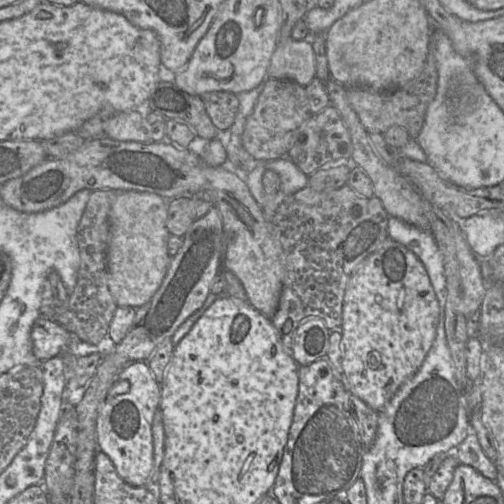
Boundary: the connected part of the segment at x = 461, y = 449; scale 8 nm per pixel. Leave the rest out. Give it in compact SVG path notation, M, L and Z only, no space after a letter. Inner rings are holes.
M473 431L449 454L453 454L459 464L471 466L484 477L496 481L498 468L496 464L489 460L484 454L477 436Z

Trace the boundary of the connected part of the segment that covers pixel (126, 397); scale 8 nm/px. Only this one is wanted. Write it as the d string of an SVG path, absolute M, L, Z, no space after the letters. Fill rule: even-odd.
M147 361L128 363L110 382L105 400L99 407L97 418L98 449L112 461L118 475L129 485L140 487L146 484L154 465L152 422L157 409L161 409L161 384L154 378Z

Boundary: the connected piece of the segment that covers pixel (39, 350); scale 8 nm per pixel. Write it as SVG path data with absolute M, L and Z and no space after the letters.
M40 317L35 321L31 330L33 353L39 362L65 354L70 349L73 336L54 320Z

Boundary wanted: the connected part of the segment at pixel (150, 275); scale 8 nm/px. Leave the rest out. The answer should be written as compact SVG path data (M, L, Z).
M117 191L109 213L108 288L116 304L138 308L159 289L170 263L166 227L168 200L155 193Z

